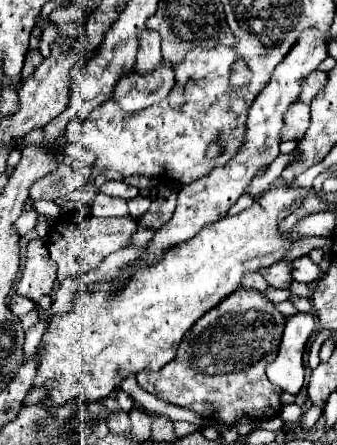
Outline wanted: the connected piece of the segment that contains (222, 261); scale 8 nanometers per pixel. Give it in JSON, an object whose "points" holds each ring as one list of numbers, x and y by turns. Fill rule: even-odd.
{"points":[[269,188,265,194,261,194,257,200,253,200,253,206,235,214,225,216,205,228,201,228,191,240,183,244,171,246,159,260,153,264,135,262,135,272,127,276,119,290,113,292,115,282,119,282,119,276,127,272,123,266,121,272,113,278,101,278,89,288,81,288,75,296,71,310,65,314,51,316,51,322,47,324,47,332,43,334,39,342,39,366,35,380,31,388,45,388,47,396,41,402,43,408,51,406,63,406,65,402,73,398,81,398,85,402,107,398,123,378,129,374,137,374,141,370,159,370,167,362,175,358,177,346,185,332,211,308,215,308,225,296,235,292,239,288,239,280,245,272,257,272,259,266,275,264,283,258,283,254,291,248,291,242,283,238,279,232,277,216,285,208,289,208,297,198,305,198,313,194,313,190,305,188]]}

